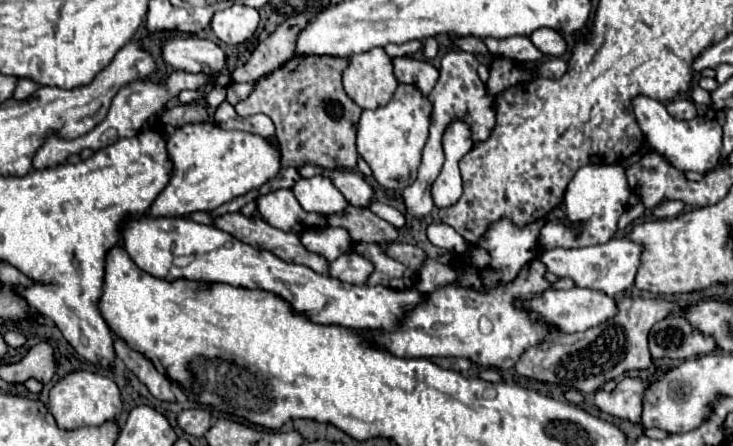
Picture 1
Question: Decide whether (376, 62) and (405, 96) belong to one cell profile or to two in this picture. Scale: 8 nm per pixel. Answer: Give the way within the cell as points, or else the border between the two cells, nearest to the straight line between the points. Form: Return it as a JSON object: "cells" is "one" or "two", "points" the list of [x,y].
{"cells":"two","points":[[363,110],[374,110],[375,108],[386,106],[394,98],[396,89],[398,89],[399,84]]}

